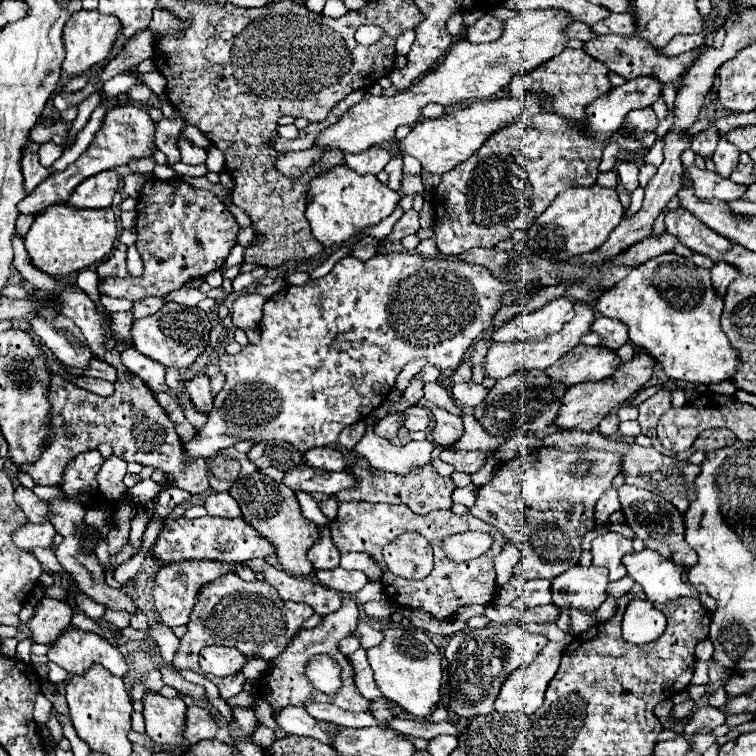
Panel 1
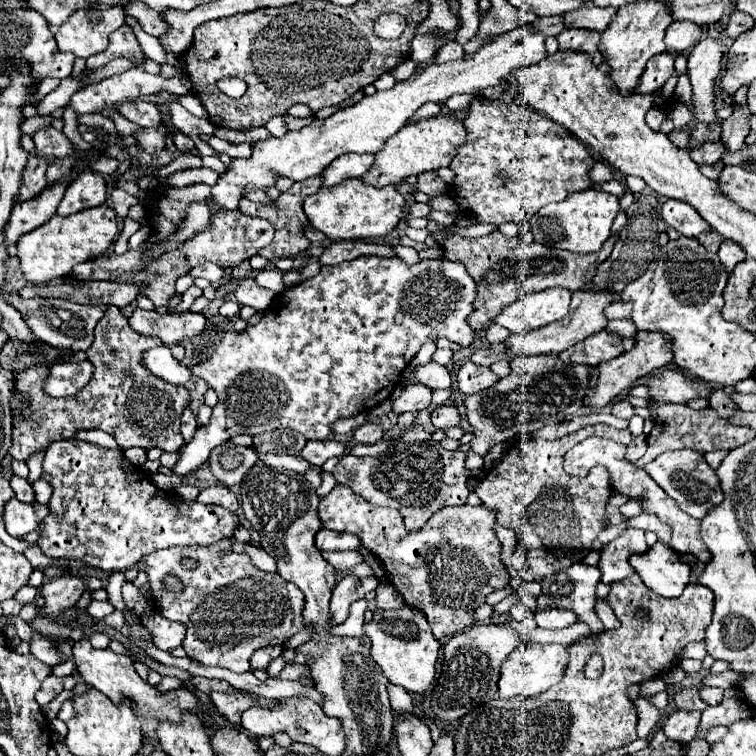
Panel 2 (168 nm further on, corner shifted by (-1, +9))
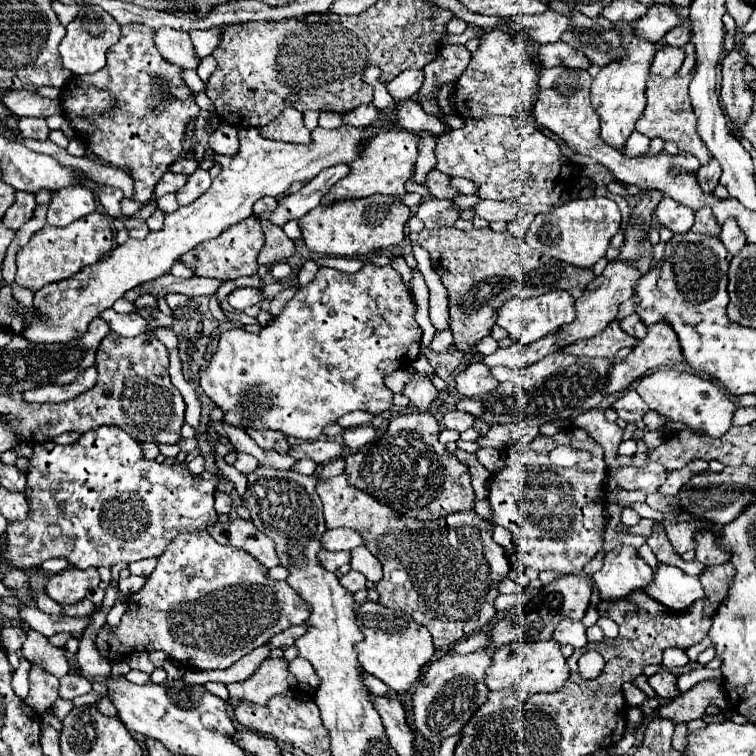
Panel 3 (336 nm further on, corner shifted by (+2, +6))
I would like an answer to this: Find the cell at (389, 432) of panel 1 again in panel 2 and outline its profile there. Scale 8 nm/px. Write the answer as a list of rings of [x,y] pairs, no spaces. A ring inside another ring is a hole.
[[[407,385],[397,399],[391,399],[395,413],[427,409],[431,401],[431,389],[425,385]]]

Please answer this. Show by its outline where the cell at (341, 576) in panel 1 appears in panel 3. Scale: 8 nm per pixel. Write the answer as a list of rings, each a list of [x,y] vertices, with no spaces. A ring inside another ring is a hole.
[[[320,550],[318,552],[318,560],[322,564],[322,568],[326,568],[328,572],[336,572],[342,564],[350,562],[350,554],[348,552],[328,552],[328,550]]]

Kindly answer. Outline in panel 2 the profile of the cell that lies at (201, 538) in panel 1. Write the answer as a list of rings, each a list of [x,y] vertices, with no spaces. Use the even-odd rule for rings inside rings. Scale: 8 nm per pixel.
[[[79,439],[55,441],[45,451],[43,461],[43,479],[53,485],[53,497],[49,501],[49,515],[43,519],[41,537],[37,545],[49,557],[65,557],[65,559],[81,559],[101,571],[125,571],[139,563],[145,555],[165,549],[165,547],[187,547],[201,545],[209,547],[225,537],[233,537],[239,527],[239,517],[223,507],[203,505],[197,501],[185,503],[181,499],[169,497],[167,491],[157,489],[151,483],[149,473],[137,471],[131,465],[121,449],[109,451],[93,443],[85,443]]]

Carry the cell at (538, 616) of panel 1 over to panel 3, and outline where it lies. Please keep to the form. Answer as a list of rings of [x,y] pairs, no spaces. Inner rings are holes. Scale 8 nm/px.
[[[564,618],[564,620],[560,620],[560,624],[554,630],[554,640],[560,644],[570,644],[574,648],[584,648],[588,644],[586,626],[582,622]]]

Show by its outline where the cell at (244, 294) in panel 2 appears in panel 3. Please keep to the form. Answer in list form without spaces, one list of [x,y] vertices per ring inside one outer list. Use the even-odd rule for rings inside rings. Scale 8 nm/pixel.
[[[236,288],[230,296],[228,296],[228,304],[234,310],[244,310],[248,306],[254,306],[260,302],[260,290],[258,288]]]

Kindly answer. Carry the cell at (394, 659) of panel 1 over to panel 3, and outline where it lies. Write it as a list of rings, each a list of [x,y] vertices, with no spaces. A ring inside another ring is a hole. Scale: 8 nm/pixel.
[[[362,602],[356,610],[356,624],[364,634],[364,640],[356,644],[360,666],[380,678],[388,688],[396,692],[406,692],[414,682],[418,682],[422,666],[430,662],[434,654],[434,644],[428,628],[416,624],[412,616],[386,608],[378,602]]]

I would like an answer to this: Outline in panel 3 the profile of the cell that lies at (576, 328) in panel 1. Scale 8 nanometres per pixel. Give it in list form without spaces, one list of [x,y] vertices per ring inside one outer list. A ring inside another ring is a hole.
[[[624,260],[610,262],[604,268],[604,272],[594,282],[588,284],[588,290],[584,290],[582,298],[576,300],[576,320],[558,330],[560,342],[568,344],[572,340],[574,342],[586,340],[586,338],[596,336],[600,330],[604,330],[612,320],[616,320],[618,306],[634,294],[634,288],[636,288],[636,282],[638,282],[640,276],[642,276],[642,272],[636,266],[632,266],[632,262],[624,262]]]

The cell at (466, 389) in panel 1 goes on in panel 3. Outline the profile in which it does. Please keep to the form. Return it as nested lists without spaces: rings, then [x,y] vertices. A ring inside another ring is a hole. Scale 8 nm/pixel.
[[[484,362],[470,364],[464,372],[456,376],[456,390],[468,398],[482,396],[486,392],[496,390],[498,380],[490,374],[490,368]]]

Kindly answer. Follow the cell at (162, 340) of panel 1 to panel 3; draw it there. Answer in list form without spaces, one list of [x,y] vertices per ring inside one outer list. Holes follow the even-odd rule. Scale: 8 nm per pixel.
[[[104,310],[104,314],[100,312],[100,318],[108,322],[108,326],[114,334],[120,334],[126,338],[146,332],[146,320],[136,312],[134,314],[118,314],[114,310]]]

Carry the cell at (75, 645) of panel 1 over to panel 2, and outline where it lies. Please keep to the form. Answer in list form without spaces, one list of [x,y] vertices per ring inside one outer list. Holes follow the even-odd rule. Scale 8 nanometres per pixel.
[[[81,639],[73,645],[73,661],[77,667],[77,673],[81,675],[81,679],[85,683],[89,683],[91,687],[99,689],[101,693],[105,693],[111,701],[121,701],[123,697],[129,697],[137,707],[137,711],[145,717],[155,717],[155,719],[167,719],[167,721],[179,721],[181,711],[195,711],[199,713],[199,701],[197,697],[187,691],[187,689],[175,689],[175,691],[167,691],[159,693],[153,685],[149,685],[147,681],[143,681],[135,667],[133,667],[133,659],[127,655],[119,655],[113,653],[111,649],[95,649],[89,639]]]

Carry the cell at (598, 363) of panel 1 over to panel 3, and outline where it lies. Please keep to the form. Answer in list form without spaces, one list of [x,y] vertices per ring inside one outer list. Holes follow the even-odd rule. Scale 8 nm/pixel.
[[[614,320],[600,334],[588,338],[588,340],[572,342],[566,348],[562,348],[562,352],[572,354],[572,356],[606,356],[606,358],[614,358],[620,348],[634,348],[636,342],[638,340],[634,336],[626,334],[620,328],[620,322]]]

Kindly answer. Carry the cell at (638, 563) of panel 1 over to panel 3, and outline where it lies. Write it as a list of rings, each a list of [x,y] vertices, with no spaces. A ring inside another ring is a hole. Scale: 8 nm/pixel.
[[[668,564],[658,566],[654,582],[652,586],[648,586],[646,594],[672,612],[684,612],[696,600],[706,598],[698,576],[684,574],[680,568]]]

